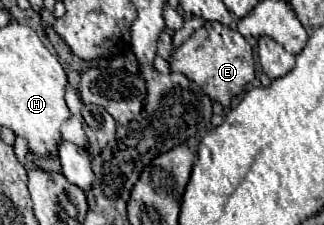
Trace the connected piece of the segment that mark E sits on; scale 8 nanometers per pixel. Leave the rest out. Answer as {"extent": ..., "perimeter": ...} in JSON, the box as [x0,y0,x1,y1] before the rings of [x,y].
{"extent":[170,22,254,106],"perimeter":[[[206,22],[198,28],[182,46],[178,46],[170,60],[172,72],[182,72],[194,84],[210,96],[210,100],[230,106],[232,98],[242,92],[242,88],[254,80],[254,54],[252,46],[242,38],[240,32],[230,30],[218,22]]]}

